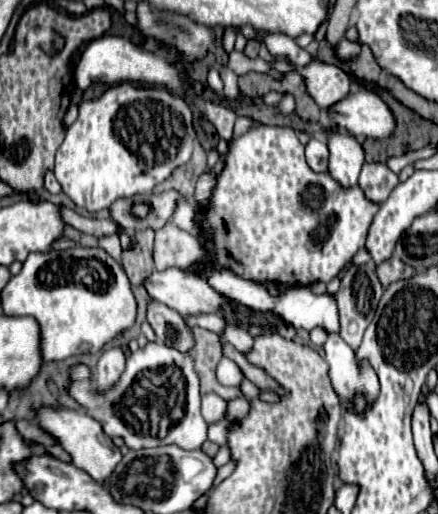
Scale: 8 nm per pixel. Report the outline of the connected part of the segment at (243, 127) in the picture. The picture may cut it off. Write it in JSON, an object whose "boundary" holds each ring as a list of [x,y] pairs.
{"boundary":[[[239,116],[237,117],[234,125],[234,135],[235,137],[242,136],[249,130],[249,128],[252,128],[253,126],[260,126],[261,123],[251,120],[251,118]]]}

